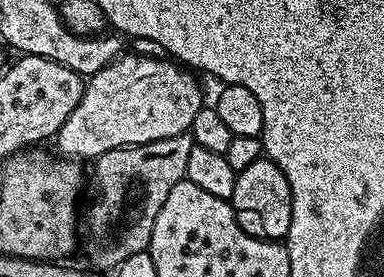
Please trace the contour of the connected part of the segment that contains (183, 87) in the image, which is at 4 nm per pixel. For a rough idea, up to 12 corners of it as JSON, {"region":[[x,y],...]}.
{"region":[[118,56],[85,80],[60,155],[189,132],[203,107],[192,71]]}

